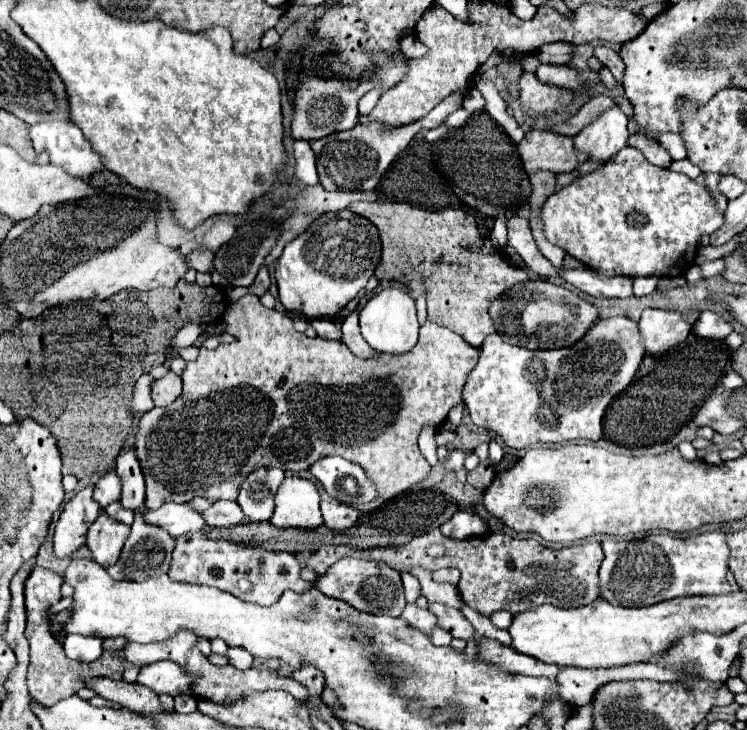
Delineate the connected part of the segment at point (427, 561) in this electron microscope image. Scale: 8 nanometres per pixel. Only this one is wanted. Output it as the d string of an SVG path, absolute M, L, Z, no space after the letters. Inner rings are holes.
M430 530L428 534L412 538L406 546L386 546L386 548L350 548L350 546L322 546L310 560L308 568L314 568L320 574L328 570L340 556L354 556L364 560L378 560L386 562L388 566L396 568L398 572L408 570L412 566L424 566L430 570L454 566L460 570L458 592L462 600L476 612L490 616L496 610L508 610L510 614L518 614L528 606L538 604L552 604L560 608L576 608L598 598L598 568L604 558L600 542L586 542L568 546L562 550L550 550L538 544L534 538L510 538L506 534L486 534L466 540L450 540L442 536L442 532ZM430 544L444 544L446 554L438 558L430 558L426 554L426 546ZM514 560L514 566L506 562Z

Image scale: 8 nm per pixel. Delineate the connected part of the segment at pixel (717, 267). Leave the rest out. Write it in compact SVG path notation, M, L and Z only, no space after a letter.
M714 260L714 262L704 262L704 264L702 264L702 274L704 274L704 278L722 276L724 270L726 270L724 260Z

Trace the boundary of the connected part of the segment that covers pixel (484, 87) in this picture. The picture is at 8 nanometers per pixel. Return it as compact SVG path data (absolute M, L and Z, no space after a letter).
M482 72L482 74L476 78L474 86L482 92L482 96L484 96L484 100L486 100L486 110L488 110L488 114L490 114L490 116L508 132L508 136L518 144L518 142L524 138L524 130L518 126L518 122L514 120L514 116L510 116L510 114L506 112L506 102L504 102L504 98L498 94L494 82L490 82L490 80L486 78L486 74Z

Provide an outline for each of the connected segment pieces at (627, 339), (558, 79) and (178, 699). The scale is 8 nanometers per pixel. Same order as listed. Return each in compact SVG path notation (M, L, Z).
M616 316L616 318L606 318L606 320L598 320L594 322L588 332L574 344L574 346L568 346L568 348L558 348L558 350L528 350L528 348L520 348L520 346L512 346L508 342L504 342L498 334L490 334L484 344L482 344L482 352L480 352L480 360L478 364L474 366L474 370L468 374L468 380L466 380L466 386L464 386L464 404L466 408L470 410L470 418L476 426L482 426L494 434L498 434L502 438L502 442L508 446L508 448L528 448L528 446L536 446L536 444L560 444L560 442L570 442L570 440L600 440L602 438L602 416L604 416L604 410L606 406L610 404L610 400L620 394L634 378L640 362L644 358L644 350L640 346L640 334L638 334L638 324L628 320L628 318L622 318L622 316Z
M542 64L536 70L536 78L544 84L550 86L560 86L560 88L578 88L580 80L578 80L578 72L574 68L568 66L552 66L552 64Z
M181 694L174 697L174 710L182 714L197 711L197 700L192 695Z

